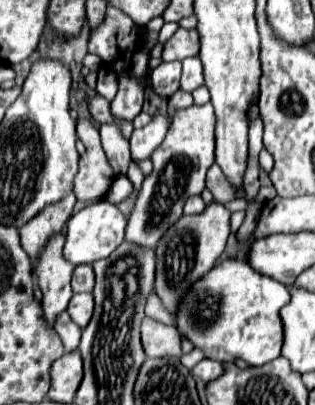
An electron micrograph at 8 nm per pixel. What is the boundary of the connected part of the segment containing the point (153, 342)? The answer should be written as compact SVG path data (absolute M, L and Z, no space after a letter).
M143 318L141 342L147 358L157 356L181 356L181 334L175 326L155 322L153 318Z

